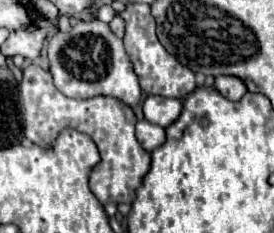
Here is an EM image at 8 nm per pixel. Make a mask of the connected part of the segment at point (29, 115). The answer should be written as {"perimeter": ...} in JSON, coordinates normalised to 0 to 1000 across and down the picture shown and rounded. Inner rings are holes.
{"perimeter":[[[102,283],[88,300],[88,343],[73,361],[73,412],[80,412],[80,455],[88,455],[88,575],[102,601],[117,601],[124,618],[182,618],[204,601],[204,584],[219,575],[226,549],[270,549],[285,567],[307,567],[321,575],[358,644],[365,644],[365,704],[343,721],[336,755],[328,755],[328,807],[336,824],[358,841],[358,858],[372,876],[394,876],[394,867],[423,867],[423,876],[482,876],[489,850],[496,850],[496,807],[518,790],[518,764],[540,747],[547,730],[547,652],[533,652],[511,609],[496,601],[496,498],[482,481],[474,455],[445,446],[438,429],[409,421],[409,412],[350,412],[350,421],[328,421],[328,429],[270,429],[270,421],[248,421],[234,412],[190,352],[182,335],[182,309],[175,300],[153,300],[146,283]]]}

